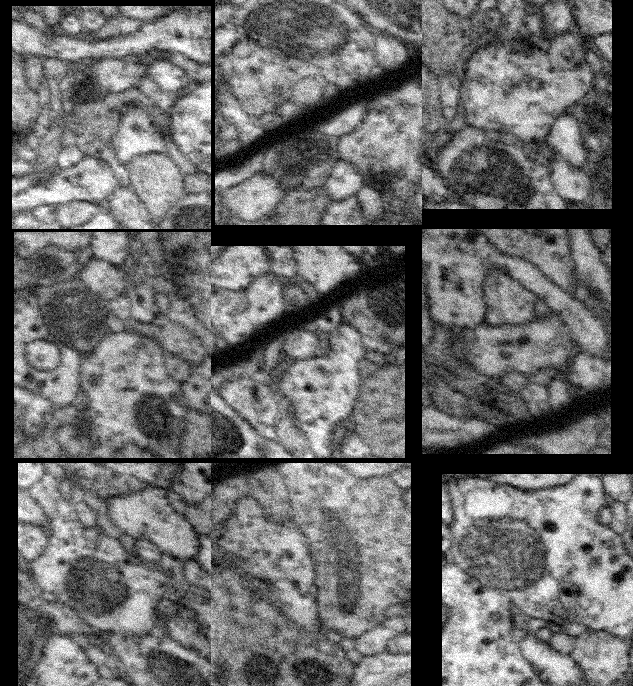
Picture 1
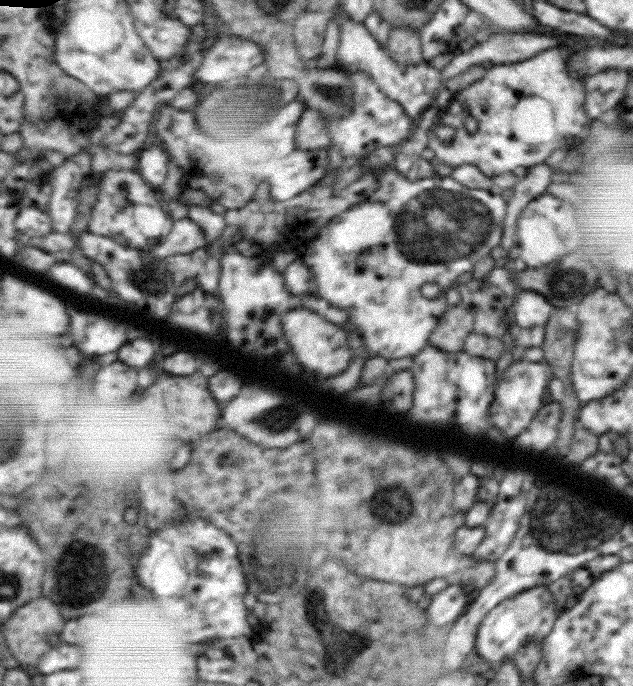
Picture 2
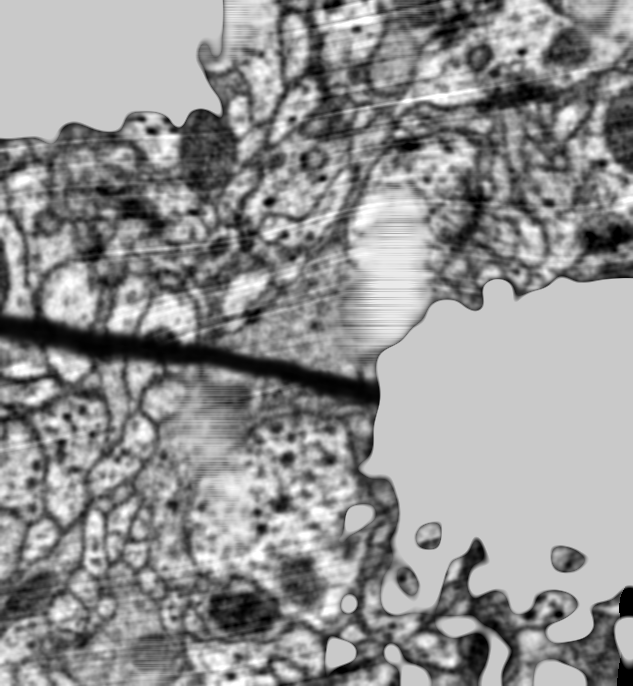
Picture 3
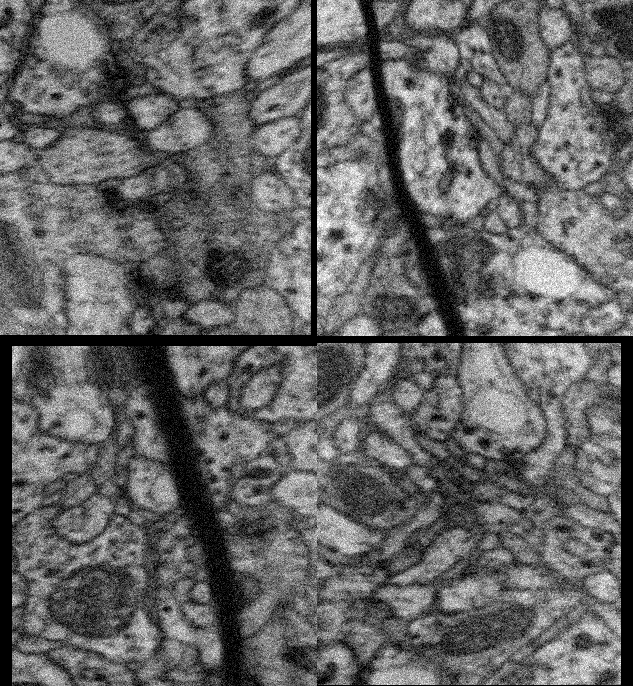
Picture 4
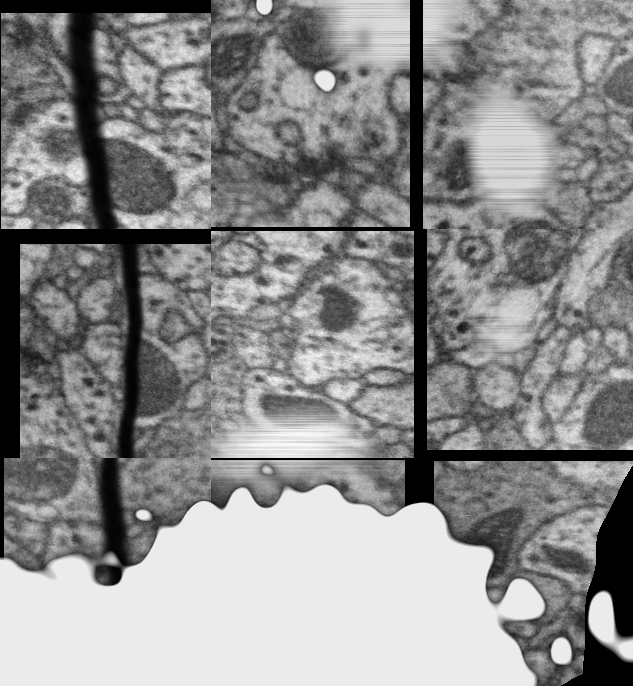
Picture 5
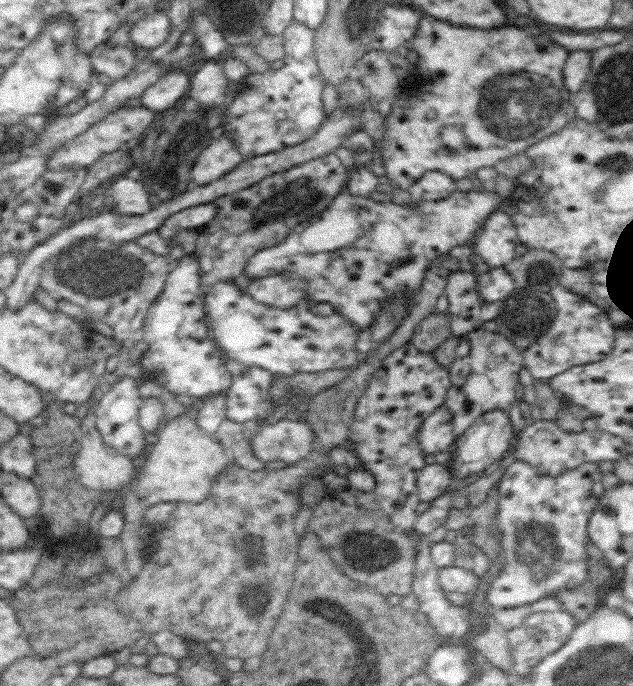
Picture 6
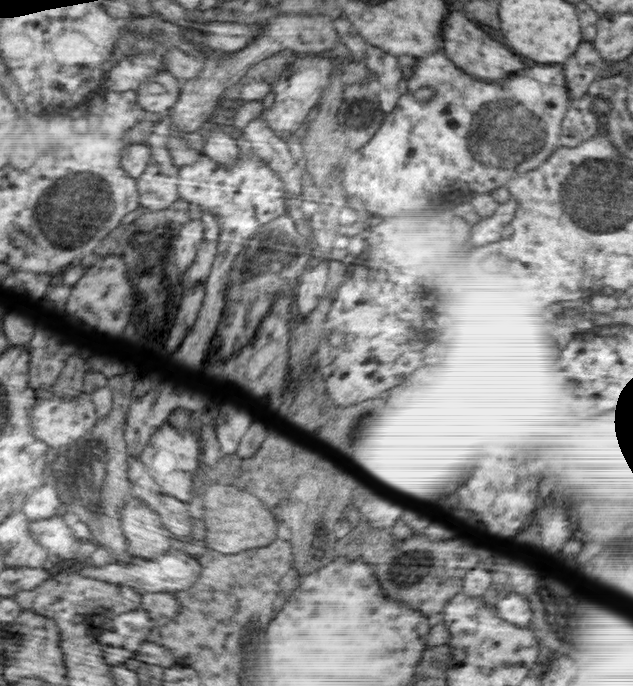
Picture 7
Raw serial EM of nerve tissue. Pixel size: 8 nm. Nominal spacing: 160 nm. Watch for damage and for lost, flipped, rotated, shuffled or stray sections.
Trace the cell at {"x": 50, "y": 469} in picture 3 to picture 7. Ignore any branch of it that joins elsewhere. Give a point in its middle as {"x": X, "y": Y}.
{"x": 74, "y": 604}

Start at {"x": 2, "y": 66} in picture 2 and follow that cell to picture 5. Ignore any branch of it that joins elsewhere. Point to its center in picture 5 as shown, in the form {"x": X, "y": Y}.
{"x": 530, "y": 69}

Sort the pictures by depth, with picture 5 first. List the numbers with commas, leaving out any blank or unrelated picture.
5, 2, 4, 6, 1, 7, 3

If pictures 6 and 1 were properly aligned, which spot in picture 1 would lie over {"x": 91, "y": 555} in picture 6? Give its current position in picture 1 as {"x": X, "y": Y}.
{"x": 89, "y": 53}

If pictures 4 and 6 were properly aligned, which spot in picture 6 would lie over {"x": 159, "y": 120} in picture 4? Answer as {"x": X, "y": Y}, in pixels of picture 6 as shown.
{"x": 98, "y": 436}

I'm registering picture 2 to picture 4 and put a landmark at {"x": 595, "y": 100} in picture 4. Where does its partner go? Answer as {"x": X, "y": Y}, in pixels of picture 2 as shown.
{"x": 328, "y": 59}

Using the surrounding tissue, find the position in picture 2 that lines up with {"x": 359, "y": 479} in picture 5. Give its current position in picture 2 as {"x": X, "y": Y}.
{"x": 177, "y": 502}

